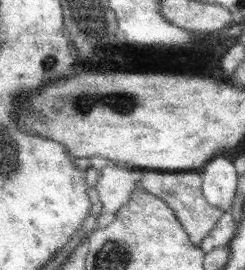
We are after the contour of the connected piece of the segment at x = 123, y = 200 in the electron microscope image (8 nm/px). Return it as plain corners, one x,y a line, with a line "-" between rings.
107,165
102,167
100,171
100,179
96,181
96,190
104,205
102,215
98,219
98,223
104,227
110,221
114,221
118,209
124,207
132,197
134,192
139,189
140,179
147,168
126,169
126,167
116,167

